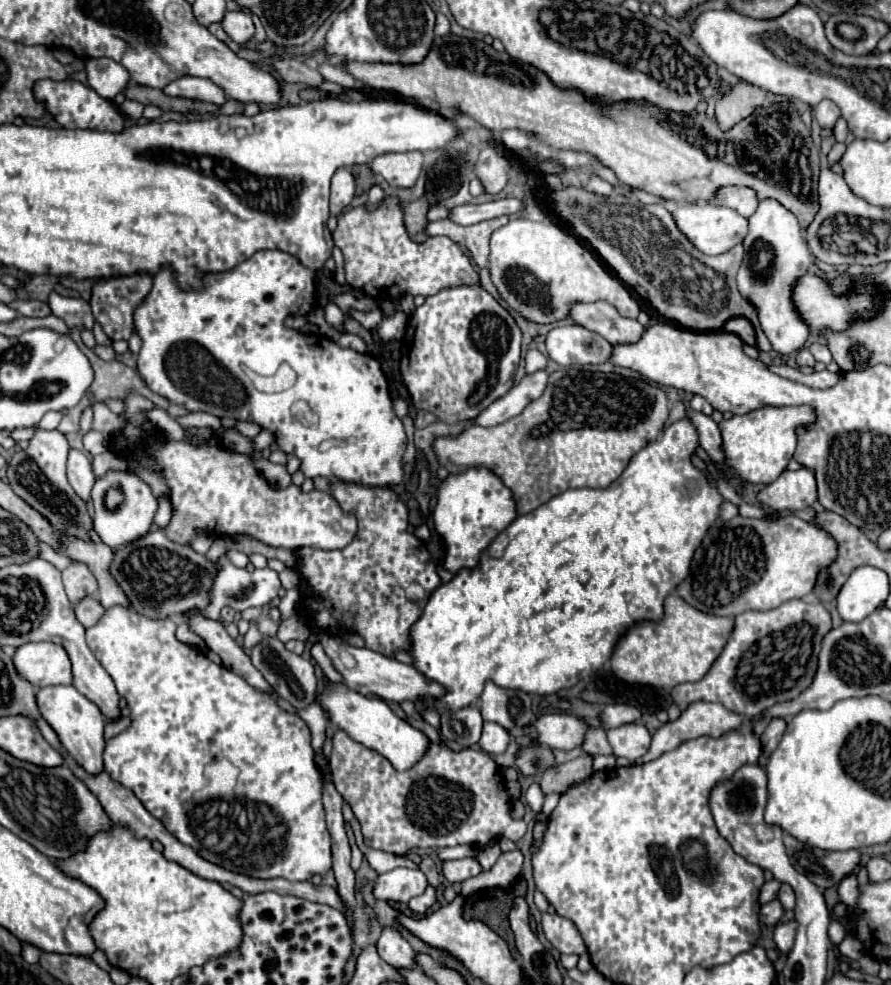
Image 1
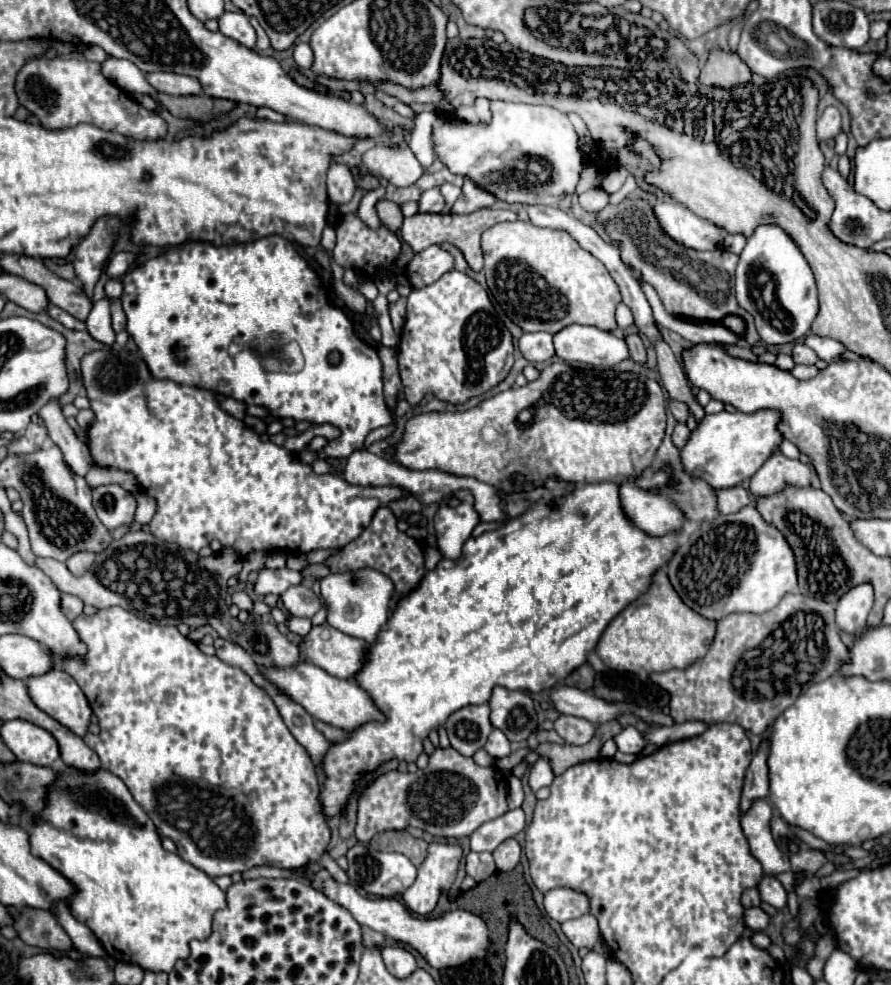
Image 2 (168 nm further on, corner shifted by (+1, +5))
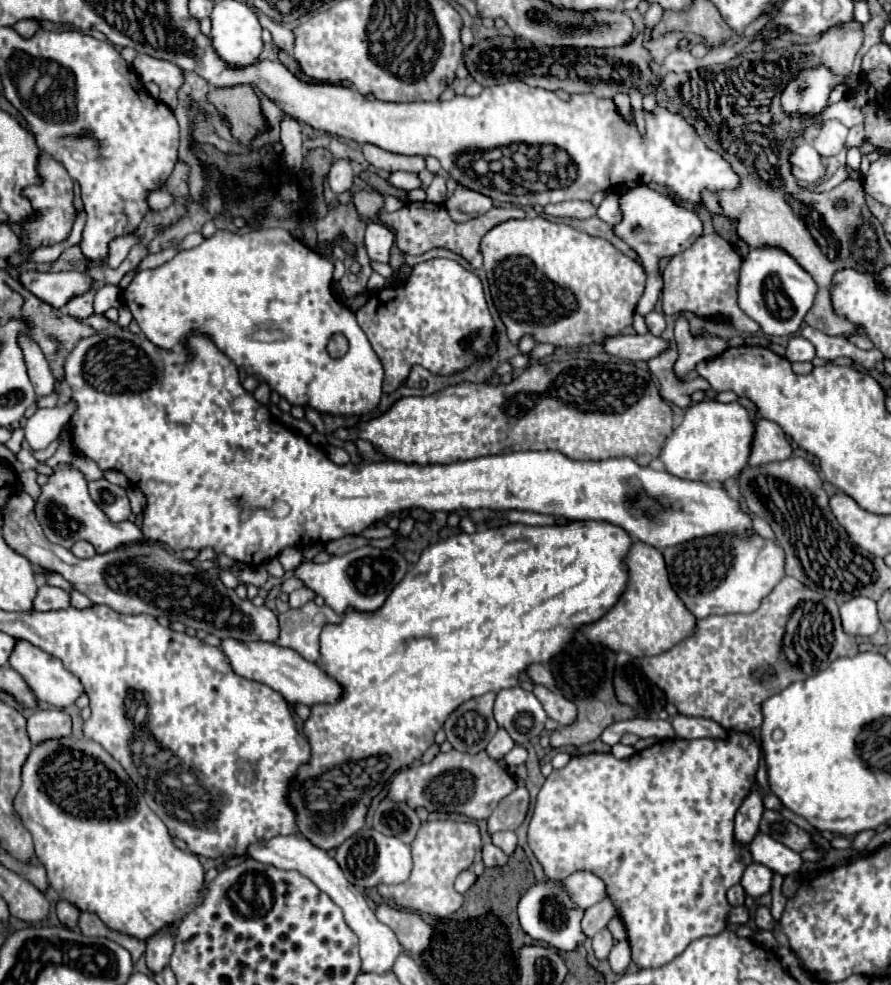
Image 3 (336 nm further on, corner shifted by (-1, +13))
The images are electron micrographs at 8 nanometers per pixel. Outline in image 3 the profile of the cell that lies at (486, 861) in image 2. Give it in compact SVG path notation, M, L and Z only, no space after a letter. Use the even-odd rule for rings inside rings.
M486 843L486 845L482 847L482 861L484 861L486 867L502 867L502 865L506 865L508 857L506 857L504 851L500 851L496 845Z

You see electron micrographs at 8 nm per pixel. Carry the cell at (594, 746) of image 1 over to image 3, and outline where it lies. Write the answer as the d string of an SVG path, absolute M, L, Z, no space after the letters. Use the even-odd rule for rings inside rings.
M536 685L534 693L538 701L544 705L544 711L548 713L548 717L554 719L556 723L570 725L572 721L576 721L576 705L572 705L572 701L568 701L564 695L554 693L542 685Z

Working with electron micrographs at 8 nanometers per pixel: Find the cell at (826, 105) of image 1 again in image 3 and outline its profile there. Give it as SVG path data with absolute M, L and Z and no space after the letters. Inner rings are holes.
M828 119L820 131L820 135L814 139L814 147L820 155L836 155L846 141L848 127L844 127L838 119Z

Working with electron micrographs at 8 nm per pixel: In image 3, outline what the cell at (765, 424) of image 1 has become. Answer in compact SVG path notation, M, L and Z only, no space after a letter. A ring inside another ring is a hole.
M702 401L690 405L682 423L664 443L660 459L664 461L668 473L676 477L704 483L724 483L748 465L756 419L758 417L740 403Z

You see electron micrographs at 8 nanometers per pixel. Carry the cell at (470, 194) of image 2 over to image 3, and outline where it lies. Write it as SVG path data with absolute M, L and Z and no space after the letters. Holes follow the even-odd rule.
M458 185L446 201L446 209L454 221L468 221L472 217L484 215L492 207L494 203L490 197L476 193L472 189L464 189L464 185Z

